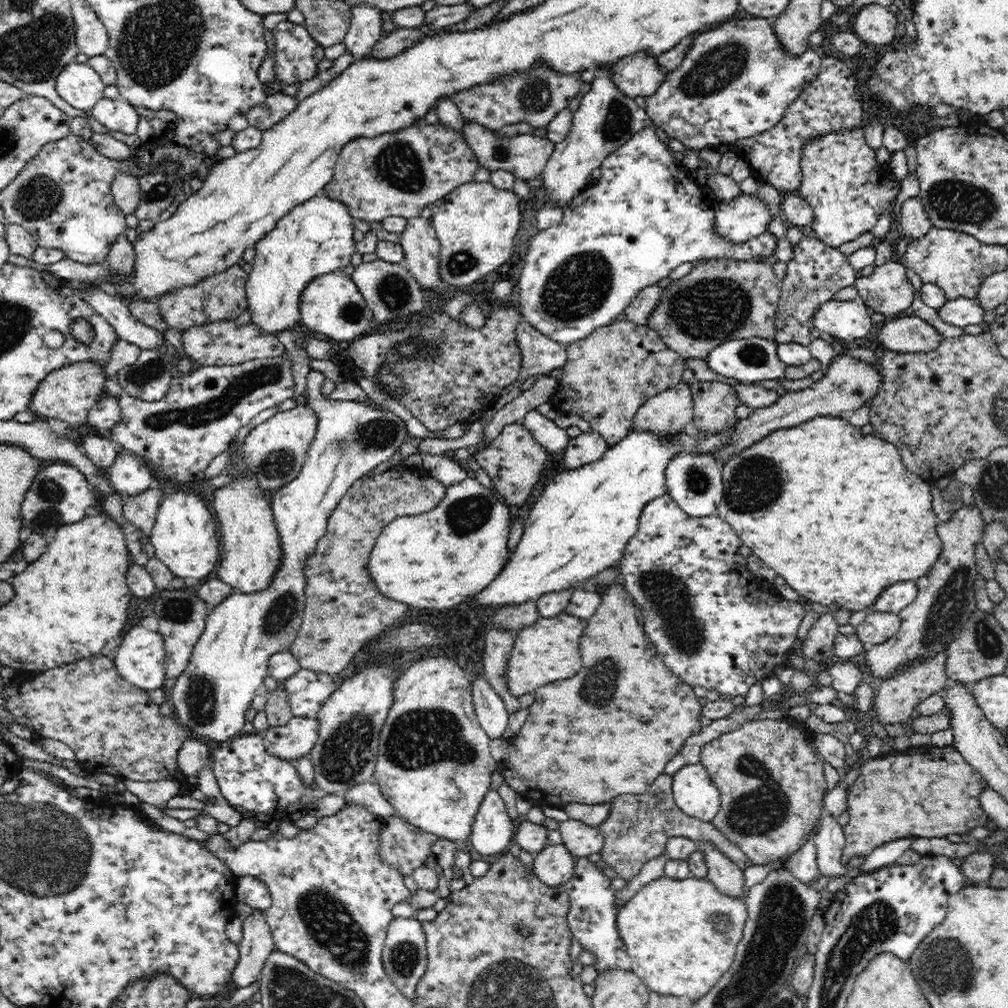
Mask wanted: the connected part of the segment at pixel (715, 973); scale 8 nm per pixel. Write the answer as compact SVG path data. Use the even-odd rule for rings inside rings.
M662 875L648 881L625 905L619 906L615 918L619 938L631 960L631 970L649 986L650 991L687 996L696 1002L710 992L734 962L747 919L747 908L744 896L726 896L707 878L691 876L686 880L674 880Z

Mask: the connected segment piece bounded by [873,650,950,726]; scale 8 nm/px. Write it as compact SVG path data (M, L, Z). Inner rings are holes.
M946 650L938 652L931 660L912 660L901 672L890 679L883 680L878 694L873 696L874 712L878 722L884 724L904 725L916 717L915 709L922 700L931 694L941 693L950 683L945 674Z

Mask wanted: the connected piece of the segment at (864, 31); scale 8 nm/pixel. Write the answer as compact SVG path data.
M868 4L854 14L851 28L862 42L886 46L895 43L898 18L885 6Z

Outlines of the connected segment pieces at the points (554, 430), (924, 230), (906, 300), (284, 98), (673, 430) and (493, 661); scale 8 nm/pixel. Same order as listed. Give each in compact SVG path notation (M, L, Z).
M536 409L530 410L521 422L548 453L562 452L570 442L565 428L558 427L553 420L544 417Z
M918 196L905 200L899 215L900 228L898 232L907 240L921 240L933 228Z
M886 262L882 265L874 265L867 272L856 277L854 287L858 290L859 300L866 307L874 309L886 316L887 320L898 316L900 312L911 310L915 290L906 276L907 268L902 262Z
M277 93L274 96L267 96L265 101L253 106L247 115L247 121L253 127L261 131L272 128L278 121L281 121L288 113L291 113L300 100L295 96Z
M680 382L646 400L635 412L630 431L647 431L657 436L679 436L691 427L693 399L688 382Z
M488 628L485 637L485 650L482 656L483 671L493 689L503 698L506 711L514 714L520 710L518 697L508 691L506 666L513 649L515 633L503 628Z

